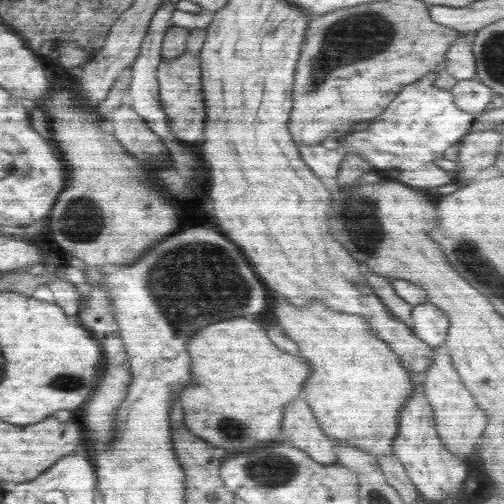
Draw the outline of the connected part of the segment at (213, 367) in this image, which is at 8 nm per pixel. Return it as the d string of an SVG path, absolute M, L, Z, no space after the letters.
M232 318L216 322L196 332L188 340L188 354L192 358L192 382L183 388L179 401L184 410L184 422L187 429L210 446L224 448L226 455L238 455L250 452L252 448L264 446L268 440L276 442L281 430L283 410L286 404L302 397L303 382L310 377L308 364L298 358L278 350L266 332L265 326L258 326L246 318Z

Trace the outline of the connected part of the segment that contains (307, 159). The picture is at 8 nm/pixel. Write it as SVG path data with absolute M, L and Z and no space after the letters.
M432 74L426 75L402 88L396 100L392 100L390 106L380 114L380 118L372 120L368 130L354 131L354 134L346 136L340 148L328 150L323 146L300 146L302 160L316 176L334 178L346 152L356 152L368 164L372 160L374 168L398 168L398 180L404 184L412 184L414 188L440 188L442 184L450 184L456 174L444 172L434 164L434 160L442 158L444 150L448 150L452 144L460 142L462 136L468 134L475 115L460 110L454 102L453 94L449 90L436 88L433 85L434 79Z

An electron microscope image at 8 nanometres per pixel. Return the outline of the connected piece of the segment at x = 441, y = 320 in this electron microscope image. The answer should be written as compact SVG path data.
M422 303L411 312L414 334L428 346L440 346L446 340L448 318L432 303Z

